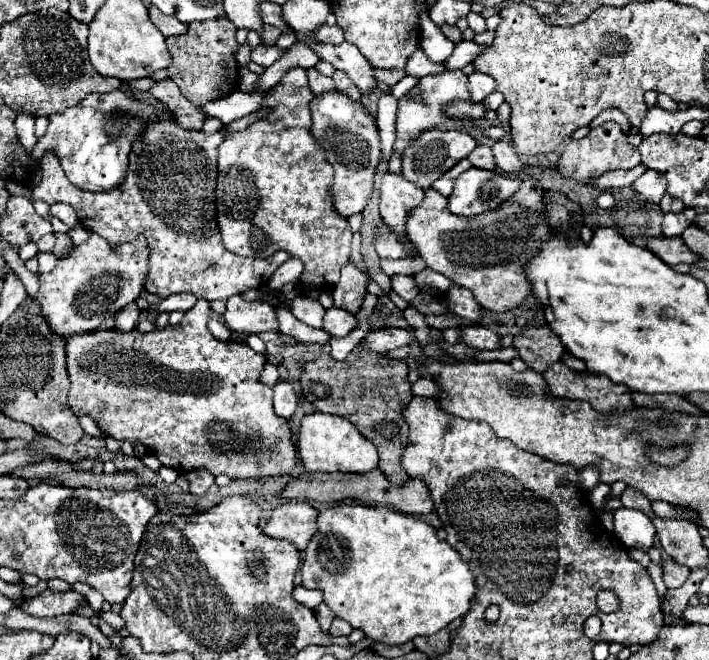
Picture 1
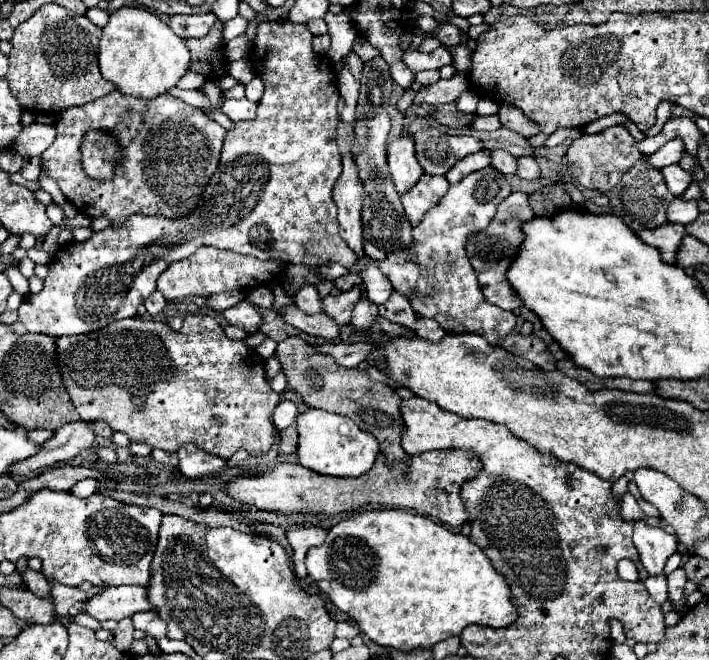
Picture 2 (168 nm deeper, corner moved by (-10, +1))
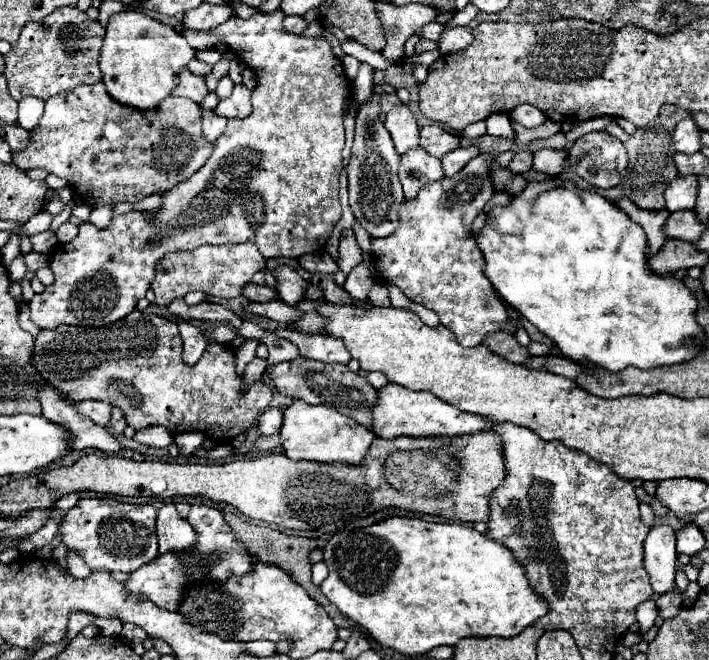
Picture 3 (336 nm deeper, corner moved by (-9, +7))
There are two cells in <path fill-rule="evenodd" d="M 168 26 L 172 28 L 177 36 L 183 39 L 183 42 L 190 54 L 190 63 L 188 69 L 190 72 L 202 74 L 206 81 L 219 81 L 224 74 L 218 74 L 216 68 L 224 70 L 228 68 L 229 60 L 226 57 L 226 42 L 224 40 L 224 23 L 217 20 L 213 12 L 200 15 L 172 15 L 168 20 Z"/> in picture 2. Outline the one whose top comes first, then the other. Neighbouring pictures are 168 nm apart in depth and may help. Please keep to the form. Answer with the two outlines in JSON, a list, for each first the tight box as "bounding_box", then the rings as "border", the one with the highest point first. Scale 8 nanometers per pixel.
[{"bounding_box":[168,12,216,39],"border":[[[213,12],[200,15],[172,15],[168,20],[168,26],[182,39],[200,38],[208,34],[216,19]]]},{"bounding_box":[183,19,228,81],"border":[[[216,19],[208,34],[200,38],[183,38],[190,54],[188,69],[190,72],[202,74],[206,81],[219,81],[224,74],[218,74],[216,68],[228,68],[226,42],[224,40],[224,23]]]}]

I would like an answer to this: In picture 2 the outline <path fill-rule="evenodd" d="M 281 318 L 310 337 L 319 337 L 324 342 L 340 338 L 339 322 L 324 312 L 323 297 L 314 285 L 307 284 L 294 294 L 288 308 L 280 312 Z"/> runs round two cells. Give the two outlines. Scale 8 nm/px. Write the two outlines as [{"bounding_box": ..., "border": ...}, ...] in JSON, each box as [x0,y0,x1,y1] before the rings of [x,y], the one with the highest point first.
[{"bounding_box":[292,284,324,314],"border":[[[307,284],[294,294],[292,304],[305,314],[319,314],[324,312],[323,297],[314,285]]]},{"bounding_box":[280,303,342,342],"border":[[[290,303],[288,308],[280,312],[280,315],[287,324],[291,324],[310,337],[319,337],[324,342],[331,342],[340,338],[342,326],[332,316],[328,316],[328,313],[305,314],[296,305]]]}]

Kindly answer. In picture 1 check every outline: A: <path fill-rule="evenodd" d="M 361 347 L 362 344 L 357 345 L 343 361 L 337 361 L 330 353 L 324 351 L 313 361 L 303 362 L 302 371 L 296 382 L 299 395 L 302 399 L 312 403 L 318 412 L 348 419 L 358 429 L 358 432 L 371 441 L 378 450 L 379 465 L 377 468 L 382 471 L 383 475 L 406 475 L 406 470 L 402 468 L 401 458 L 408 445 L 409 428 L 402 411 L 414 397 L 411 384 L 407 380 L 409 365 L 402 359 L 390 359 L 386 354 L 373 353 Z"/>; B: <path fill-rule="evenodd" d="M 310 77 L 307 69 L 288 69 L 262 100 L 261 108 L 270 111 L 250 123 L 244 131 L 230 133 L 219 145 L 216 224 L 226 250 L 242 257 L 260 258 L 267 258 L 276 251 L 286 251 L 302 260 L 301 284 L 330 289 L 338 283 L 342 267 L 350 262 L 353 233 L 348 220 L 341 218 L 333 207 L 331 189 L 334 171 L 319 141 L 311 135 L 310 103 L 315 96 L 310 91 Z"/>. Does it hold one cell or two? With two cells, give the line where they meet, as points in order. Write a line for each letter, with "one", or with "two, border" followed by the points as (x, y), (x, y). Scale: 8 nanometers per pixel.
A: one
B: one

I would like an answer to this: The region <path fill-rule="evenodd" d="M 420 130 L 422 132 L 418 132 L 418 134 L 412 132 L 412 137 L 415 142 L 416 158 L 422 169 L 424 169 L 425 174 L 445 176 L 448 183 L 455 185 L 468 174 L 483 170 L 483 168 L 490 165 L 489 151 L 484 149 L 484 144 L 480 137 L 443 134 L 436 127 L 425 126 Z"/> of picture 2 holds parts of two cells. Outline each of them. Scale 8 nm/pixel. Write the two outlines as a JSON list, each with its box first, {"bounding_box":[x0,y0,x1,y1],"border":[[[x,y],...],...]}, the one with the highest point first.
[{"bounding_box":[412,126,484,176],"border":[[[425,126],[420,130],[418,134],[412,132],[412,137],[416,158],[425,174],[445,176],[458,161],[484,149],[480,137],[443,134],[436,127]]]},{"bounding_box":[445,149,490,185],"border":[[[482,149],[480,152],[474,152],[474,154],[466,156],[463,160],[457,162],[448,173],[445,174],[446,180],[451,185],[458,184],[462,178],[477,172],[477,170],[483,170],[483,168],[490,165],[489,151]]]}]

